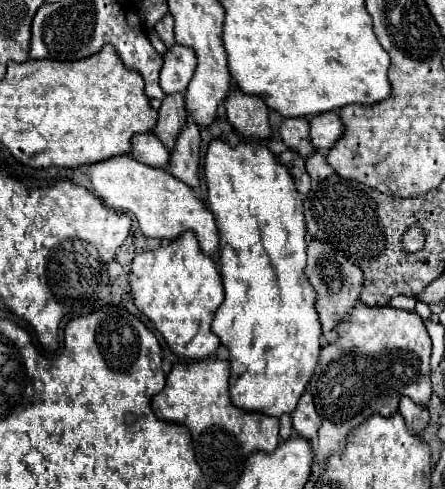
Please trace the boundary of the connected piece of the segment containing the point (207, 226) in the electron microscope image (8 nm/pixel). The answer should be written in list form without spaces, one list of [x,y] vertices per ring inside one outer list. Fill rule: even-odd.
[[[117,155],[107,161],[85,165],[83,171],[85,171],[87,179],[93,183],[93,193],[109,209],[115,209],[121,213],[131,213],[137,219],[139,229],[147,237],[169,241],[169,239],[179,237],[183,231],[193,229],[201,243],[201,249],[207,255],[213,255],[219,249],[217,225],[213,221],[211,211],[205,209],[205,205],[193,197],[193,193],[187,185],[183,185],[179,179],[175,179],[165,169],[147,167],[147,165],[131,159],[131,155]]]

